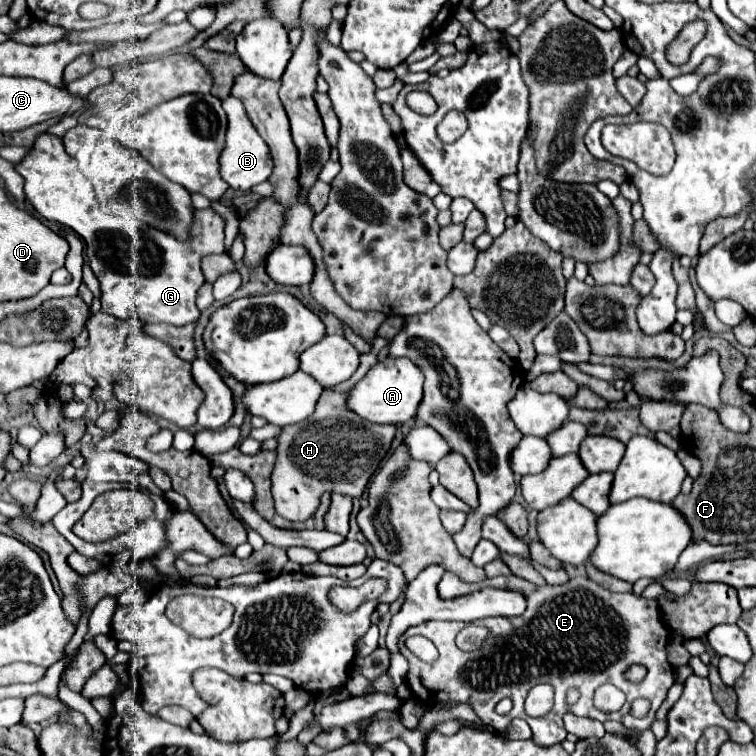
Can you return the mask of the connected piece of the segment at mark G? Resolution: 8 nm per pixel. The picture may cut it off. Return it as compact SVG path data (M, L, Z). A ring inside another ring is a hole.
M43 133L43 135L37 137L35 145L25 155L25 159L15 165L15 171L25 179L27 201L33 203L33 207L45 219L55 221L55 223L63 223L65 227L73 229L79 237L85 239L85 245L87 245L85 255L89 259L89 265L91 265L95 277L101 283L101 311L103 313L109 313L109 315L113 315L117 319L137 317L143 323L187 325L187 323L197 321L201 311L195 305L195 293L205 281L203 273L201 273L201 267L199 267L199 261L201 261L203 255L209 255L213 251L219 251L219 253L225 251L225 245L223 245L225 221L221 219L219 213L215 213L213 209L203 209L203 211L197 209L193 229L191 229L193 239L189 243L179 243L175 237L165 235L165 233L161 233L157 229L153 231L151 227L143 225L141 221L135 219L131 205L127 209L127 221L103 219L103 215L97 211L95 193L93 193L93 187L91 187L89 179L79 173L77 161L71 155L67 155L63 139L57 137L57 135L51 135L51 133Z

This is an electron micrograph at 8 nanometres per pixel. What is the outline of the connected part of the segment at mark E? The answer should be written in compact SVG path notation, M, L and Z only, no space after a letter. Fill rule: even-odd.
M447 571L437 587L441 599L453 599L459 595L481 591L485 587L519 591L527 597L527 609L519 617L479 619L477 621L479 627L489 627L489 639L485 639L485 647L479 647L477 651L461 651L455 643L455 635L465 627L465 623L425 621L421 625L409 627L405 631L405 637L425 635L439 649L439 659L433 665L427 665L419 661L413 653L409 653L403 641L399 643L399 651L409 661L407 685L417 699L425 703L443 703L443 701L469 703L483 723L493 725L495 729L501 731L509 727L511 719L521 717L529 723L533 731L533 741L543 747L555 745L557 741L561 743L565 739L567 731L563 727L563 715L567 711L597 721L615 719L623 723L627 729L643 731L651 727L655 719L655 711L663 703L669 687L673 685L673 667L669 665L665 653L669 629L661 621L661 611L657 607L657 601L637 597L633 593L607 591L587 577L569 579L565 585L557 585L557 587L553 585L535 587L533 583L519 579L515 575L485 579L481 583L467 585L457 575ZM577 641L585 641L585 643L577 649ZM623 657L627 657L627 667L631 663L641 663L647 667L649 673L641 683L629 683L623 679L621 671L627 669L623 667ZM559 677L565 677L565 691L569 687L577 687L581 691L579 701L589 707L577 707L577 705L561 707L557 705L557 697L555 697L555 705L549 715L539 719L527 717L523 711L523 701L527 697L527 691L537 683L561 685ZM603 683L613 683L627 695L625 707L621 707L619 713L599 713L593 707L593 691ZM503 697L513 699L513 711L509 715L495 713L495 703L499 703L499 699ZM637 699L647 699L651 703L649 713L641 719L631 715L631 705Z

